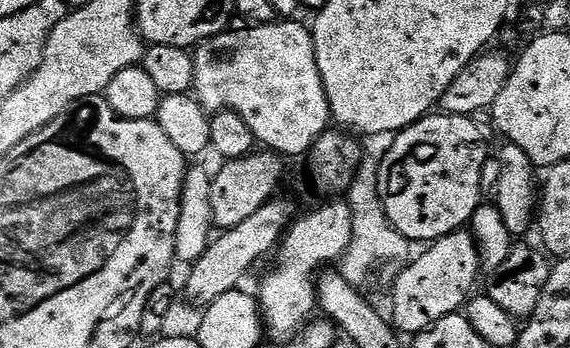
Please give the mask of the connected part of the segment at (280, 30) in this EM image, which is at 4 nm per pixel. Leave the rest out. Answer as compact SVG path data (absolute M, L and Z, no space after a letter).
M276 21L258 25L243 25L240 31L228 29L221 35L206 39L194 48L193 94L208 113L232 111L253 129L256 140L266 150L280 156L303 155L329 129L332 122L331 106L321 81L315 56L315 36L295 21Z

